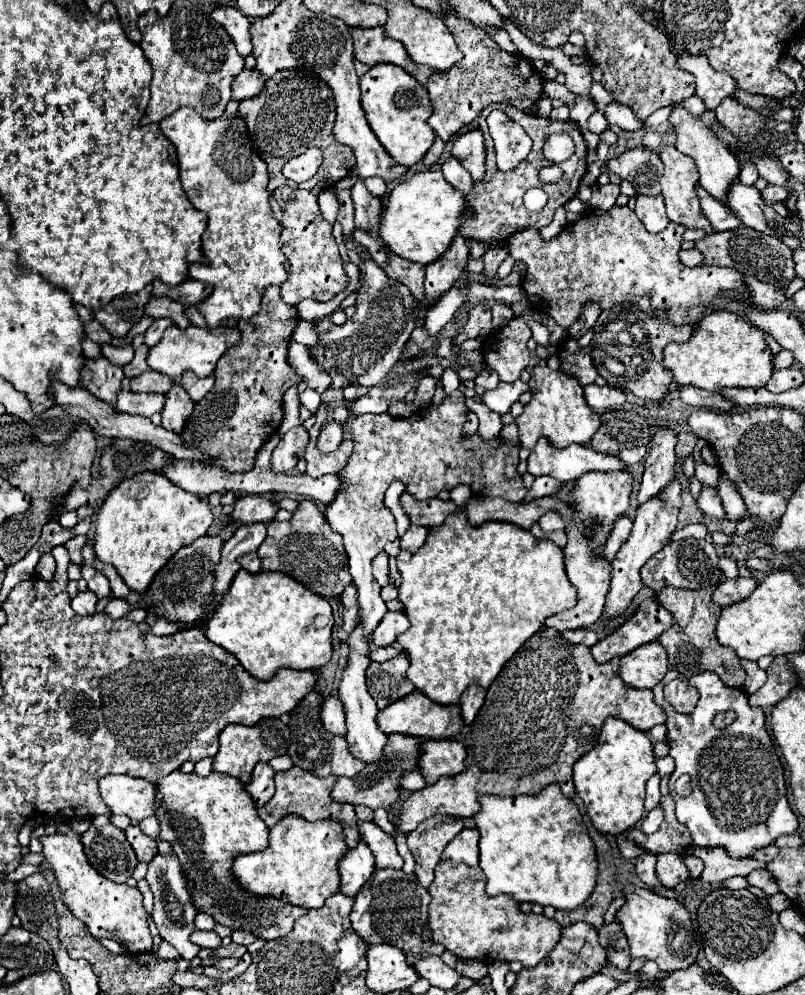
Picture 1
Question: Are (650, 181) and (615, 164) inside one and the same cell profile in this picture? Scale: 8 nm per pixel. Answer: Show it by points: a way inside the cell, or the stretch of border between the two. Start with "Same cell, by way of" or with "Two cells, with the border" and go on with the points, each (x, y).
Same cell, by way of (650, 173), (620, 169)

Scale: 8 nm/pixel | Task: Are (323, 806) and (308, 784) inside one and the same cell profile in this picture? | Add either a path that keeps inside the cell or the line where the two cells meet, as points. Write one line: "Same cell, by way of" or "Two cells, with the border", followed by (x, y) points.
Same cell, by way of (318, 793)

